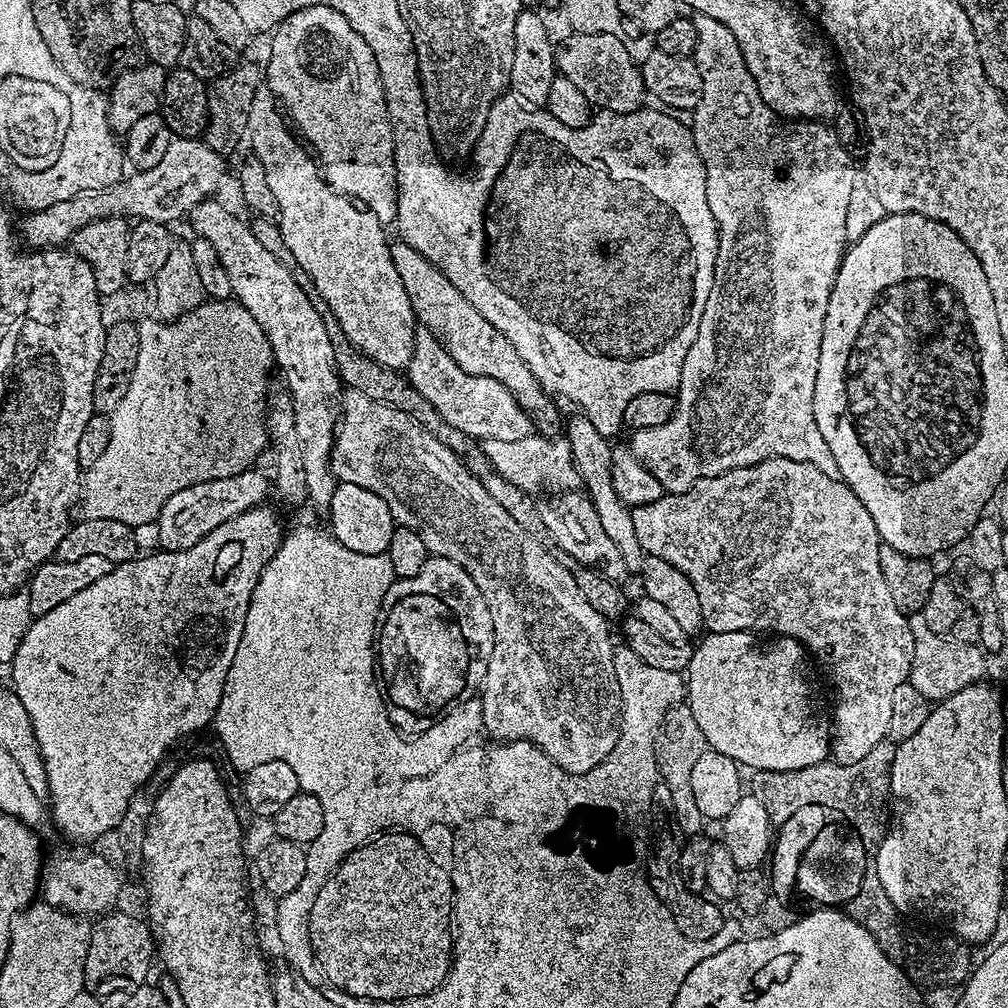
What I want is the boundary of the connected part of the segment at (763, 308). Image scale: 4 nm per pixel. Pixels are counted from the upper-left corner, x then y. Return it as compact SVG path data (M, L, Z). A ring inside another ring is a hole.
M696 14L691 19L694 22L694 30L698 30L694 59L698 66L698 74L702 74L702 98L694 109L692 141L696 143L696 149L704 163L706 202L709 203L710 214L714 216L716 223L718 250L714 262L714 282L710 286L706 306L700 315L698 334L682 366L674 414L662 426L633 431L630 447L636 459L648 467L650 474L654 474L658 482L662 482L665 493L668 494L685 492L702 478L717 476L726 470L745 468L766 458L790 458L796 462L810 462L810 466L818 466L822 474L838 480L840 479L838 462L834 462L834 454L830 454L830 446L826 446L822 438L822 430L818 430L818 422L814 418L814 386L818 378L818 358L822 354L822 330L826 318L826 306L830 302L836 272L840 268L840 259L846 251L848 240L846 214L850 206L850 190L854 190L858 182L858 168L857 165L856 168L852 165L855 164L854 157L844 149L842 142L838 142L835 131L827 123L785 118L764 101L762 94L758 94L758 86L746 66L746 58L742 58L742 50L734 34L730 34L730 30L726 30L726 26L718 22L718 18Z

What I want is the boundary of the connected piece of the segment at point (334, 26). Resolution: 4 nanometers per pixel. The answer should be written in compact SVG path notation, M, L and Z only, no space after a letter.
M306 6L294 14L290 14L274 29L270 39L272 39L272 49L268 52L268 72L266 68L267 87L272 89L272 93L275 94L277 101L286 109L291 123L295 125L298 132L298 127L300 127L301 133L299 132L299 135L303 137L313 149L320 148L318 160L322 165L322 175L324 179L327 180L329 184L333 185L341 196L346 196L353 201L359 202L367 211L379 216L381 224L385 226L395 225L396 167L394 167L394 154L392 153L392 127L388 121L386 98L384 97L384 91L382 90L380 71L378 70L378 62L374 58L374 50L370 50L370 46L366 46L362 34L358 34L358 30L354 30L354 26L350 26L350 22L346 22L346 18L342 13L338 10L330 10L330 6Z

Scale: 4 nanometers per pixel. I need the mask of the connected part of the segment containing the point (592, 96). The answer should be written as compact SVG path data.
M572 32L564 41L555 45L556 66L559 75L570 78L582 94L586 94L589 105L606 112L617 112L626 114L627 112L638 112L646 100L644 90L644 79L640 73L640 65L635 64L628 53L627 43L621 37L614 34L582 34L581 32Z

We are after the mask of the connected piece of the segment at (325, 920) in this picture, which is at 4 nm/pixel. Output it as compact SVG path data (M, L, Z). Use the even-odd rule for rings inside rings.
M403 836L384 837L376 840L368 848L360 852L351 852L334 871L332 876L318 890L314 898L314 906L308 919L308 940L312 944L312 955L316 958L316 966L321 977L329 981L331 987L337 988L348 996L357 996L363 1000L409 1000L430 994L448 977L448 967L452 965L452 941L454 939L454 913L448 909L448 880L444 872L427 859L427 856L416 847L415 841Z

